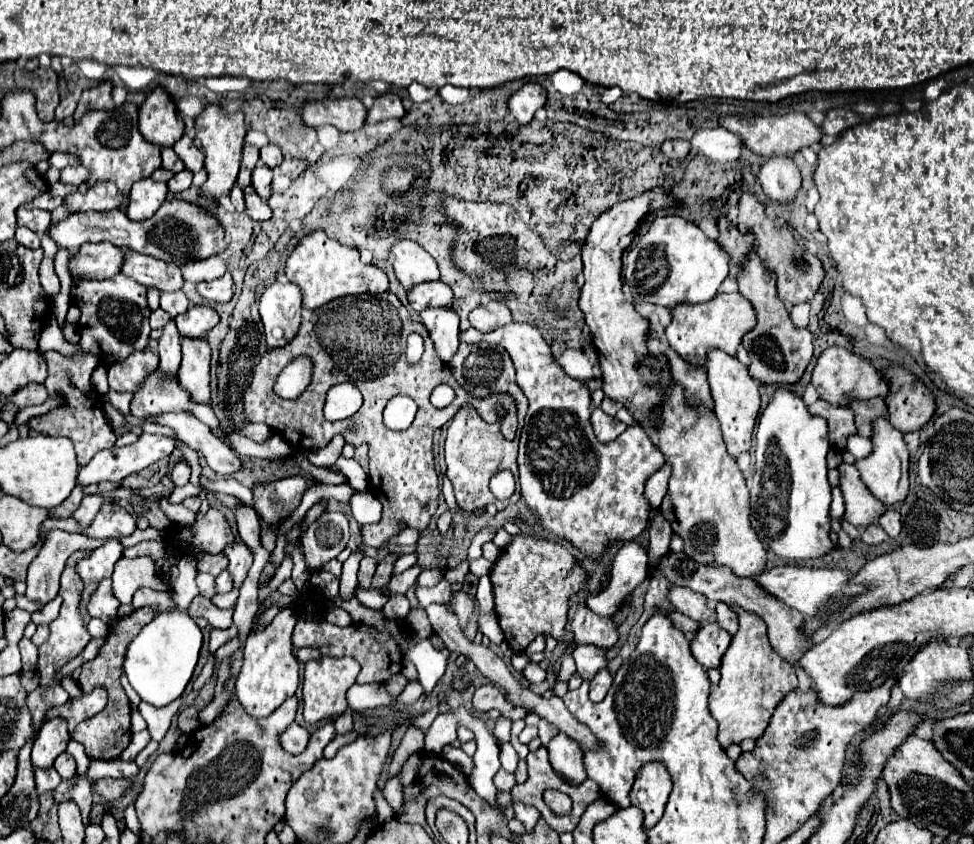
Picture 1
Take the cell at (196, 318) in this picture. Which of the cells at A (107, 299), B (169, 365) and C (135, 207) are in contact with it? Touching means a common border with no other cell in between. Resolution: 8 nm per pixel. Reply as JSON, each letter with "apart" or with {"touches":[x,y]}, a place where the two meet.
{"A":"apart","B":{"touches":[177,328]},"C":"apart"}

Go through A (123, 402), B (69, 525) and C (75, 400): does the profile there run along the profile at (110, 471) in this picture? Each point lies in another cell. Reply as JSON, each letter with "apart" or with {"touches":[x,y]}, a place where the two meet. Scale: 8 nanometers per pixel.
{"A":"apart","B":{"touches":[61,517]},"C":{"touches":[95,454]}}

